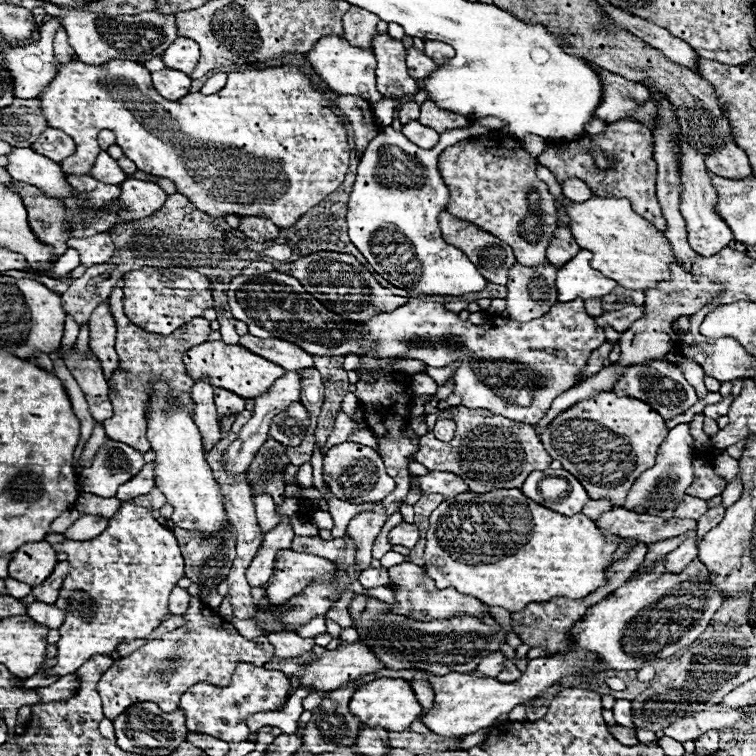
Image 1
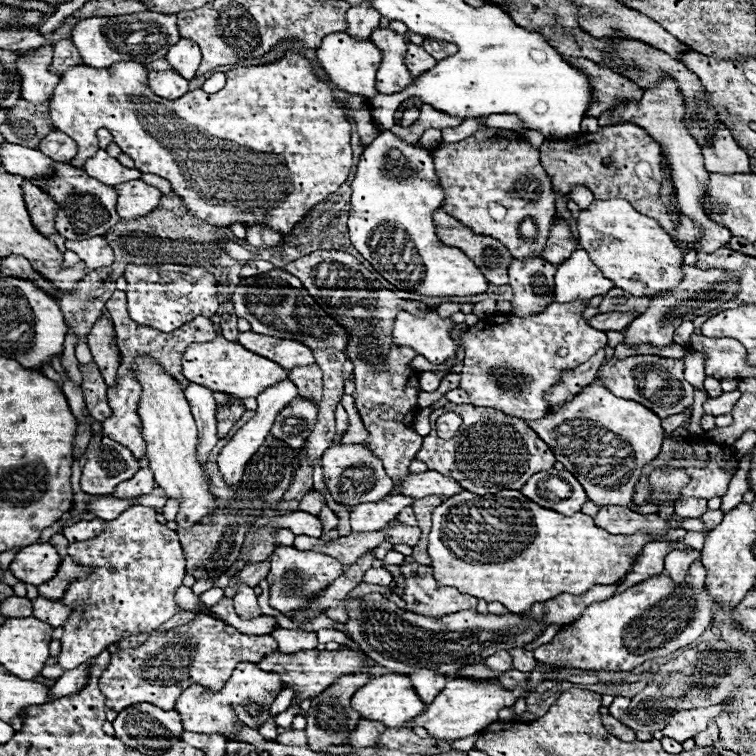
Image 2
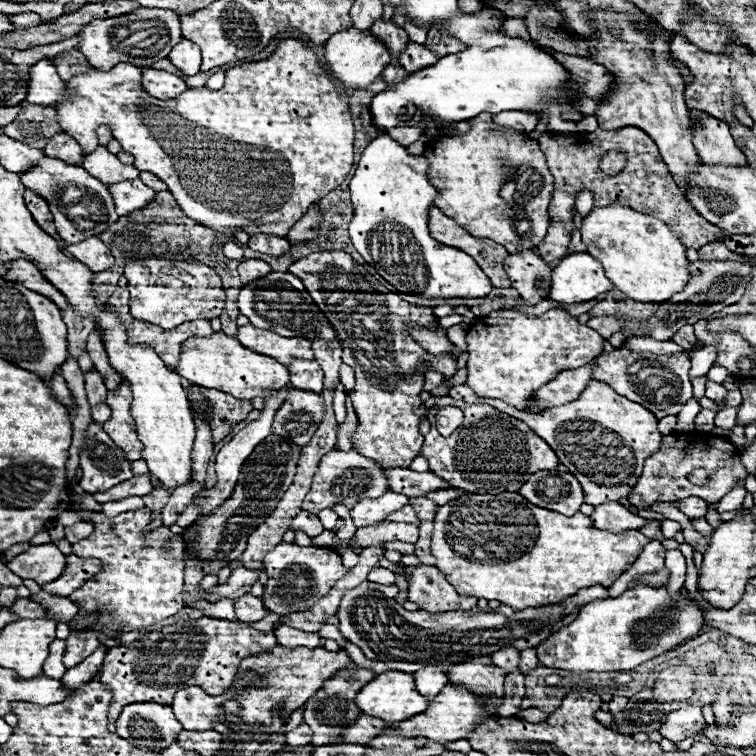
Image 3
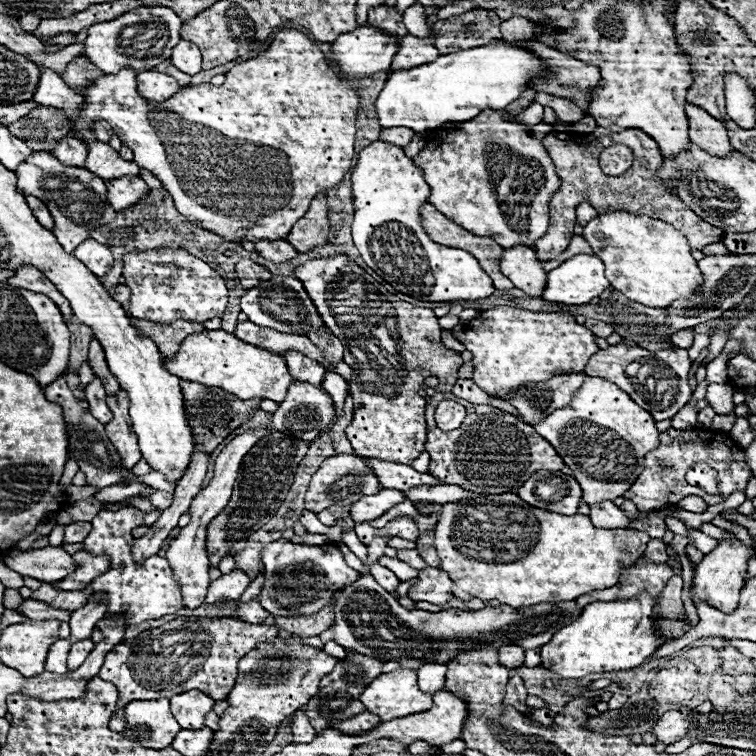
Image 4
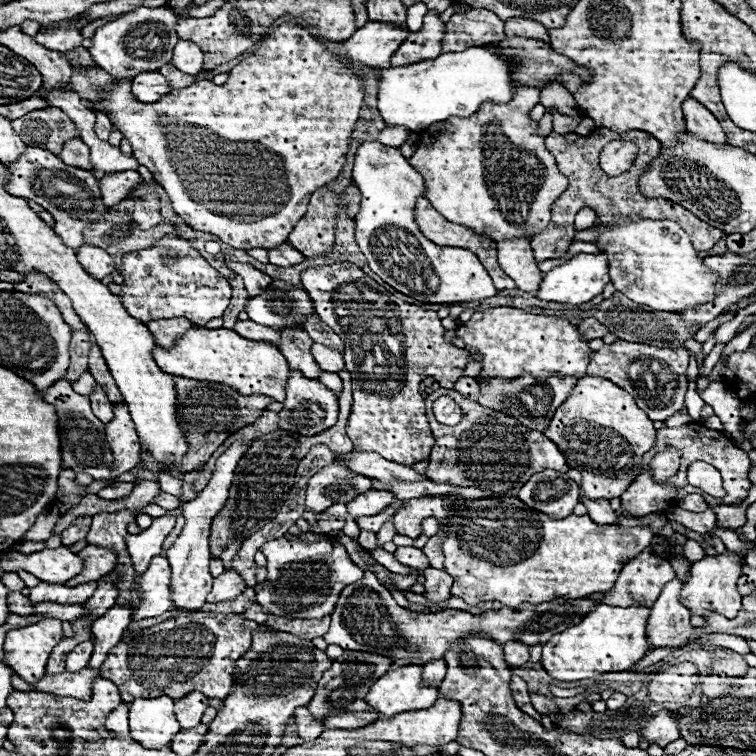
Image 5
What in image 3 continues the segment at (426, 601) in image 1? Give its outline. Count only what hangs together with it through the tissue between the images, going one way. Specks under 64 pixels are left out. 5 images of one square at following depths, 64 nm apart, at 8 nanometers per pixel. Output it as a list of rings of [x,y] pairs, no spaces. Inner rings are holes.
[[[408,566],[408,600],[430,614],[477,607],[476,597],[460,596],[434,566]]]

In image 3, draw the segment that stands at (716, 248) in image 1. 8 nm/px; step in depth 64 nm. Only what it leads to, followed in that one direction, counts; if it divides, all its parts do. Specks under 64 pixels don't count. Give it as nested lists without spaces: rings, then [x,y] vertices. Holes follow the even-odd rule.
[[[588,10],[586,16],[600,28],[600,36],[588,36],[590,46],[590,60],[606,66],[606,70],[618,80],[618,88],[606,94],[604,102],[596,110],[598,126],[602,130],[618,130],[618,126],[638,126],[646,130],[650,138],[660,148],[664,162],[668,164],[674,182],[678,184],[680,192],[686,194],[690,188],[690,174],[698,172],[700,158],[692,144],[692,128],[688,106],[684,102],[684,84],[680,70],[674,68],[670,60],[670,46],[668,38],[670,32],[658,38],[650,38],[650,34],[640,34],[630,26],[626,16],[612,14],[606,10]]]

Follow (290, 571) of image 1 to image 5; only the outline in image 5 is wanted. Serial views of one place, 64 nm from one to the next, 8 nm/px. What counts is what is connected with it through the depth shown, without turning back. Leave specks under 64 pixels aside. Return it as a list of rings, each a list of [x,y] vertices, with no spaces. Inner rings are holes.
[[[278,538],[266,542],[260,550],[268,560],[268,578],[256,588],[256,598],[270,614],[290,614],[290,618],[322,618],[332,614],[340,592],[364,576],[352,564],[346,548],[330,538],[312,544]]]

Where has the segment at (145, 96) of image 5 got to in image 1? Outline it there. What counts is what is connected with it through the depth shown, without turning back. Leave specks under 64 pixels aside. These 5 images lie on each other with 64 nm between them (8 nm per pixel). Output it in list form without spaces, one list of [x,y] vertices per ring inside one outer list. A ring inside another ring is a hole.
[[[152,72],[152,84],[158,90],[158,94],[162,94],[168,100],[178,100],[182,96],[188,94],[190,90],[190,76],[178,72]]]

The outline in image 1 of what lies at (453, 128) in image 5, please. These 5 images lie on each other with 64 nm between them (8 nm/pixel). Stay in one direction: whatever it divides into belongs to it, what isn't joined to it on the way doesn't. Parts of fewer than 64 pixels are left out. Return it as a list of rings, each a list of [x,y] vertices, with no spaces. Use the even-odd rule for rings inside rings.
[[[490,132],[478,138],[462,140],[450,148],[446,148],[438,158],[440,174],[450,190],[448,212],[466,222],[474,222],[482,230],[488,230],[496,238],[502,238],[508,246],[512,246],[516,260],[522,266],[546,266],[546,248],[550,246],[550,238],[558,228],[558,212],[554,206],[554,196],[548,192],[546,182],[536,176],[536,160],[522,148],[522,144],[514,138],[508,138],[498,132]]]

